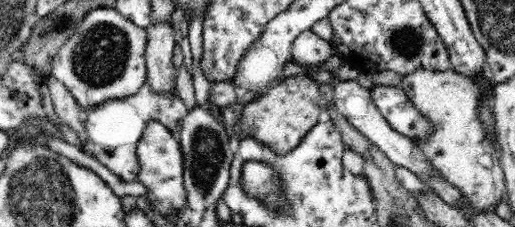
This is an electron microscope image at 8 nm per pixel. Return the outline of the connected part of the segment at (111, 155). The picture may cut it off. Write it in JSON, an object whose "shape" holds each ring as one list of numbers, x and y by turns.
{"shape":[[52,75,48,76,47,86,61,124,67,124,77,132,81,140,80,150,97,158,99,163,108,167,111,173,123,181,137,181,137,143,141,140,149,121,159,121,169,132,177,135,181,129,181,121,185,119,188,111,176,91,173,95,165,97,155,93,148,81,143,83,143,87,135,95,109,100,92,107,81,107,73,94]]}

